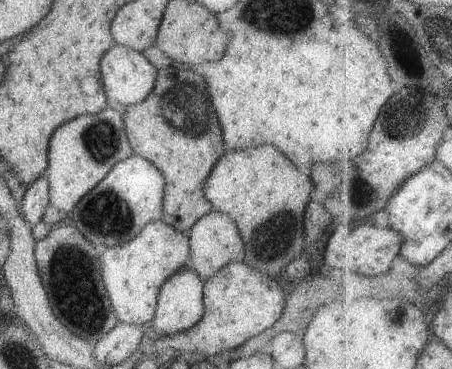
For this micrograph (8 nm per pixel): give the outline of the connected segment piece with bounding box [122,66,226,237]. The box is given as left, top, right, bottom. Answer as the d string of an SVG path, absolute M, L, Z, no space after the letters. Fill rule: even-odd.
M171 66L159 69L156 71L151 92L141 102L127 105L122 117L132 151L150 160L164 178L162 221L187 237L193 223L212 211L209 201L204 197L204 182L216 160L221 158L226 149L224 140L221 140L218 118L213 114L209 102L205 80L199 74L195 74L194 70L179 70Z

